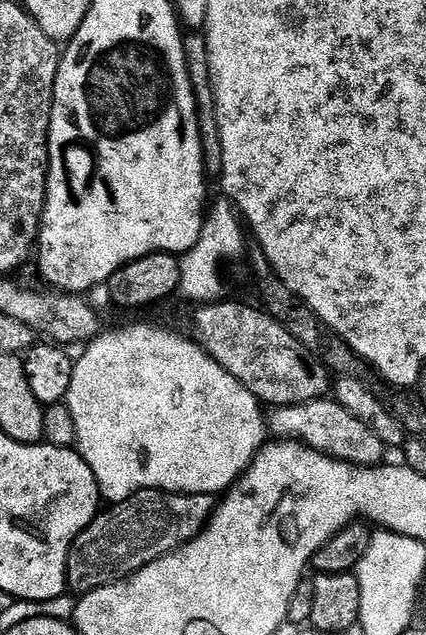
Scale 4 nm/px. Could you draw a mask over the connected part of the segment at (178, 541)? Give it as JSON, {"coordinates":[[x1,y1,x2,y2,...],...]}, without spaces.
{"coordinates":[[141,490,130,501,120,502,106,509,92,520,92,524,88,524,84,532,80,532,70,549,66,580,69,589,75,590,75,595,91,594,96,588,104,588,113,582,123,582,125,578,131,578,136,571,143,570,165,554,179,550,201,534,210,523,210,517,216,509,216,498,213,494,165,494,160,490]]}

